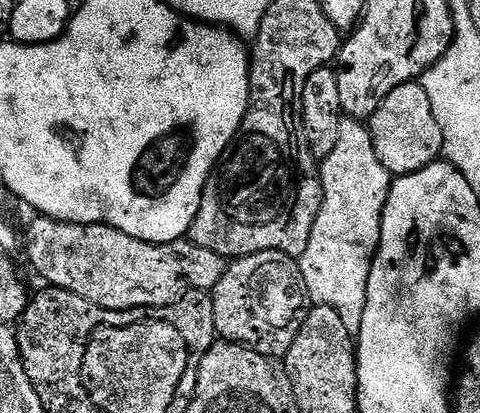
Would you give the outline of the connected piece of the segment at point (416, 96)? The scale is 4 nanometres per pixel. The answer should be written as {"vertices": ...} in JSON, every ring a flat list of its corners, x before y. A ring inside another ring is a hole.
{"vertices":[[420,82,404,83,391,89,391,93,387,93,387,97,381,100,375,113,369,116,367,126,371,146,382,168,388,174,390,171,390,176,410,175,419,169,430,167,432,163,438,162,442,154,441,131,433,119,433,112,429,109]]}

